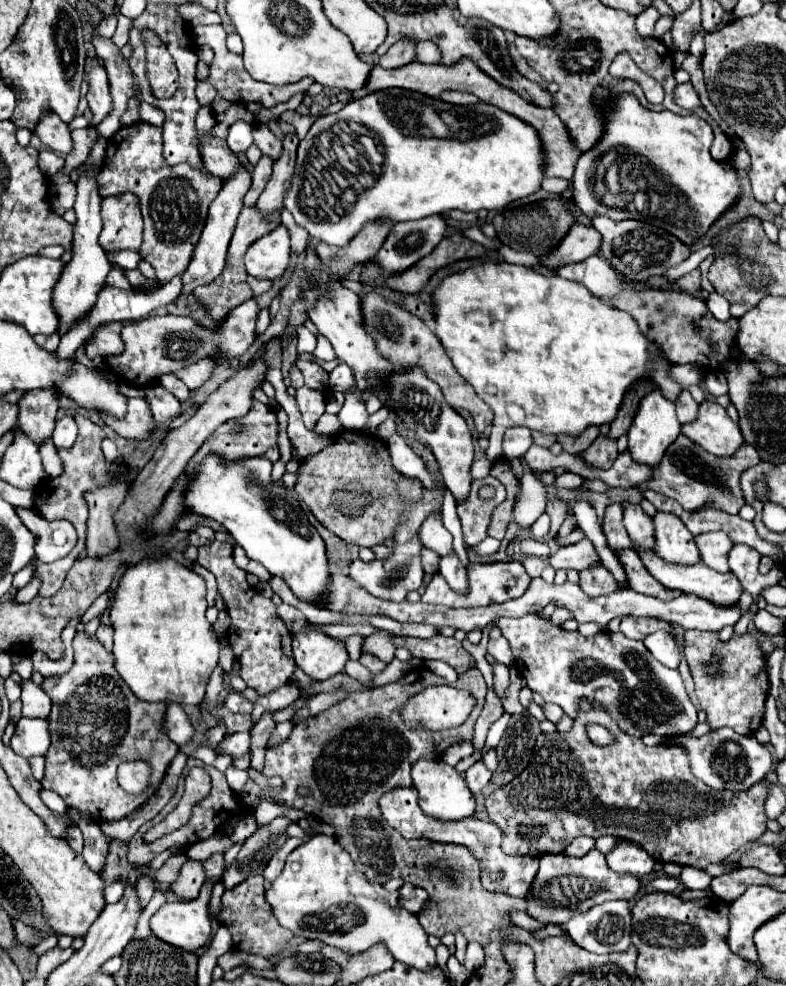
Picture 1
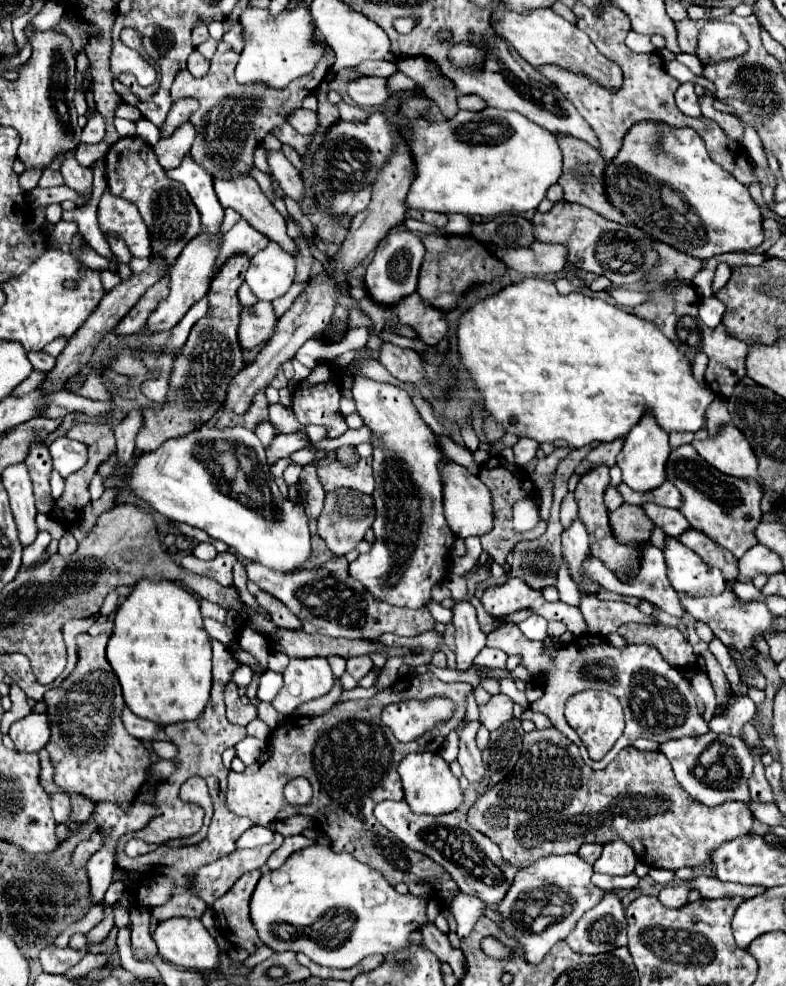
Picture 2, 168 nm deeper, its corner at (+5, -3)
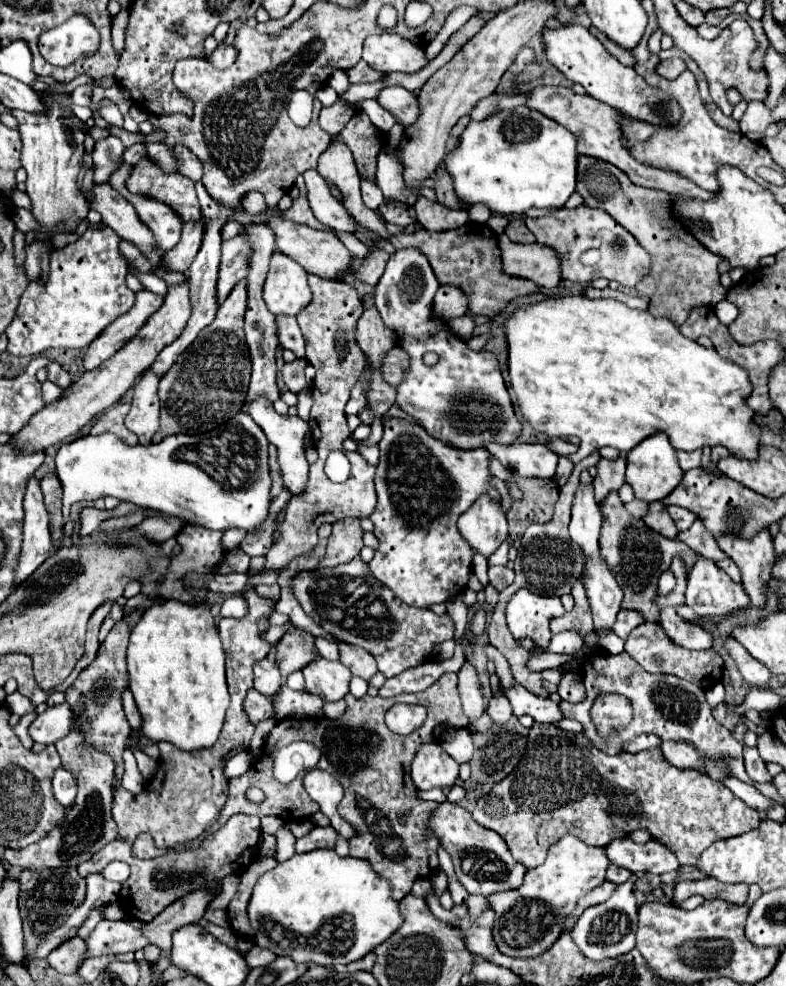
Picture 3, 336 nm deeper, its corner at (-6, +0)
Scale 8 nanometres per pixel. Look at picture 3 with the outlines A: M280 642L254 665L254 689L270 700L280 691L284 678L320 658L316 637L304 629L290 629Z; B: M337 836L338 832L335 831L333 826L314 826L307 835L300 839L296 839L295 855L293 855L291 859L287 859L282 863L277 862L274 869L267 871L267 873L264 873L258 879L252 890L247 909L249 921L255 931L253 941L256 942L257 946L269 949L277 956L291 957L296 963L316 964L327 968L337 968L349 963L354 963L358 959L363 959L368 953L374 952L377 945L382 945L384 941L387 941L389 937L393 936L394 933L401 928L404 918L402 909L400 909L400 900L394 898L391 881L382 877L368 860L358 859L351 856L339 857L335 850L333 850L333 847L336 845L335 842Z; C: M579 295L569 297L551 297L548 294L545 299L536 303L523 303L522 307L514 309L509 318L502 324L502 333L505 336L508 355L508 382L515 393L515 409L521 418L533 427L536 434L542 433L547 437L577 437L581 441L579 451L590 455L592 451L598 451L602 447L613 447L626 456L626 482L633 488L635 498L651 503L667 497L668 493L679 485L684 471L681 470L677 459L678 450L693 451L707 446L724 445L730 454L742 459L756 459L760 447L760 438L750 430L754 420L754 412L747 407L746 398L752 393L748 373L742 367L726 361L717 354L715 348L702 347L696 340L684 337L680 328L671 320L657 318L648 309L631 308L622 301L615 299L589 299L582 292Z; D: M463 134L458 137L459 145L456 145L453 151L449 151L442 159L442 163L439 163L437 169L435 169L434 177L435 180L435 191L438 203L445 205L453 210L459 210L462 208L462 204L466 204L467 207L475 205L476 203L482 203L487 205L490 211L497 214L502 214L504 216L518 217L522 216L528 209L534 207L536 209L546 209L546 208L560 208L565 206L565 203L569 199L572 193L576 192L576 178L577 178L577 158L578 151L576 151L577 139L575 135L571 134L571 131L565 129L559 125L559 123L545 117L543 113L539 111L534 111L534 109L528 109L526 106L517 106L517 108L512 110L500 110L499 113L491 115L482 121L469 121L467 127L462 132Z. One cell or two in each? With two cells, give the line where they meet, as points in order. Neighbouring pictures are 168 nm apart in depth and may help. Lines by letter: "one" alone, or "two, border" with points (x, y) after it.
A: two, border (277, 647), (275, 649), (275, 661), (283, 678)
B: two, border (332, 848), (315, 848), (295, 854)
C: two, border (677, 450), (662, 431), (657, 431), (643, 438), (624, 454)
D: two, border (442, 161), (444, 169), (450, 176), (454, 193), (461, 204)

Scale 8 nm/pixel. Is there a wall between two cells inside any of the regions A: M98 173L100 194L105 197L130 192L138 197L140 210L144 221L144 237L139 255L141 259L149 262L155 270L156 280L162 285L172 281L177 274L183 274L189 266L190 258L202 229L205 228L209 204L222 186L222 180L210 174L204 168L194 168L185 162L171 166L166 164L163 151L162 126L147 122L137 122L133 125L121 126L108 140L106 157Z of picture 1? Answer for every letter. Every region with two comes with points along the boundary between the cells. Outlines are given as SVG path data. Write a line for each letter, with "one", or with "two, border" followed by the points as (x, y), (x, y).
A: one

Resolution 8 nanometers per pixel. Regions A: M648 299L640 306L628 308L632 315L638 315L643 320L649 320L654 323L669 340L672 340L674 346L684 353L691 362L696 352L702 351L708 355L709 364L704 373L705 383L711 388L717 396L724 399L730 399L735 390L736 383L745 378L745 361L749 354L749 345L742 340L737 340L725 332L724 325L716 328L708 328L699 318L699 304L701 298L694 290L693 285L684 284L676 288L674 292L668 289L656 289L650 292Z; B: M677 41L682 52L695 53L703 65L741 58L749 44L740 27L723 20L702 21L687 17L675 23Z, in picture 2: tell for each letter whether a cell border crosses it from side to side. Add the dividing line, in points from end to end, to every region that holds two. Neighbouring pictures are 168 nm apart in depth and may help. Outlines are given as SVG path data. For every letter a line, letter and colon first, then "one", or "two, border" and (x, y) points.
A: one
B: two, border (704, 23), (700, 27), (696, 39), (695, 52)

